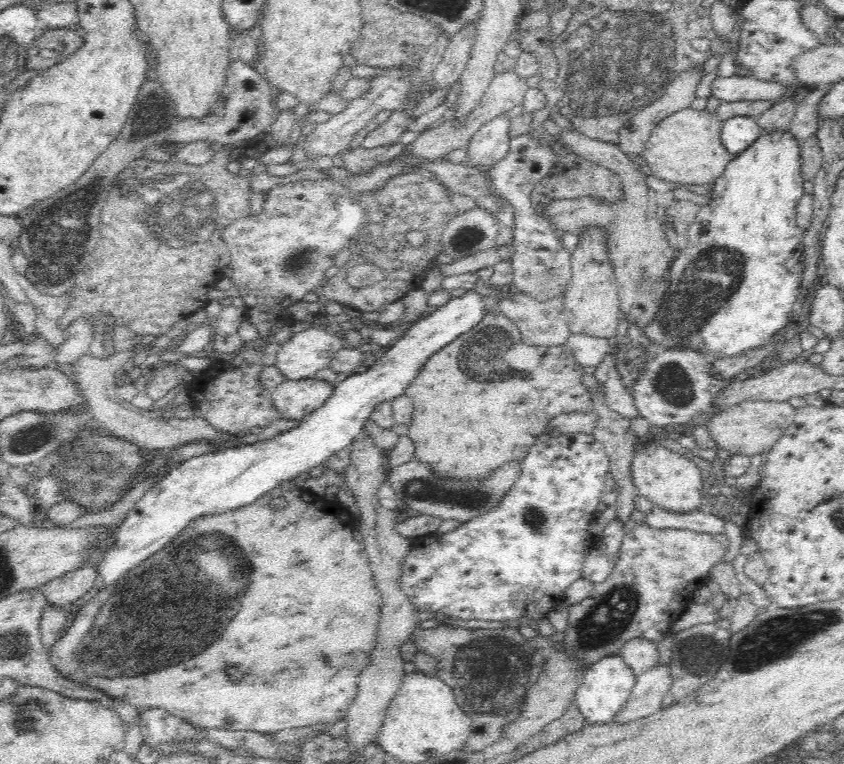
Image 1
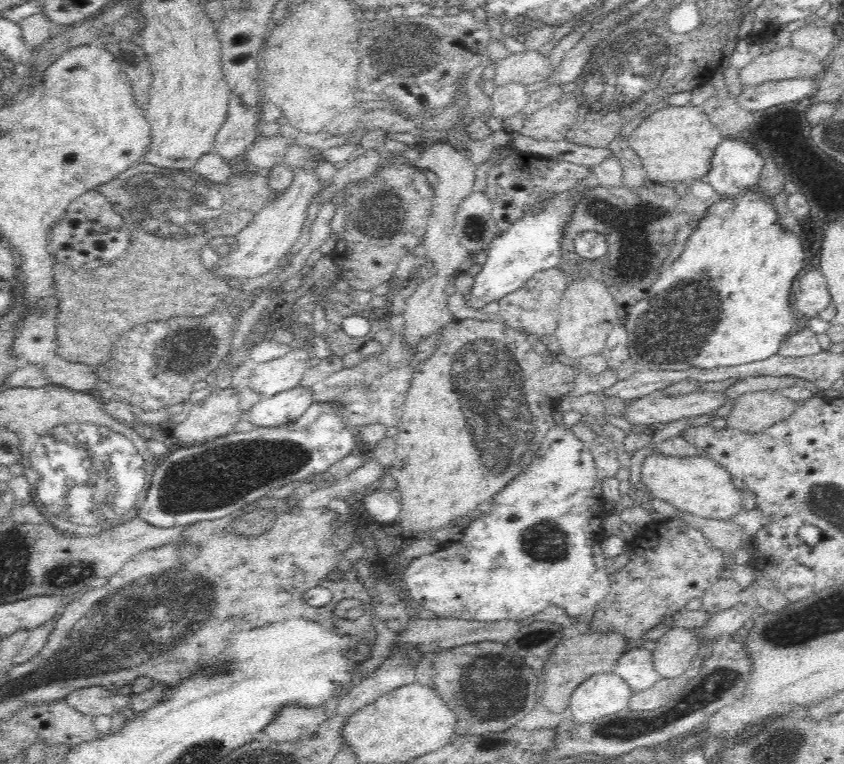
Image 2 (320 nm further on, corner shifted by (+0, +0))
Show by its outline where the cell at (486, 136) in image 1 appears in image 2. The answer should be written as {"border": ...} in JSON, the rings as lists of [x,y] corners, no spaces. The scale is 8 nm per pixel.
{"border":[[[507,82],[496,86],[491,95],[493,107],[489,114],[504,122],[505,118],[521,113],[521,110],[527,105],[528,98],[529,92],[526,85],[522,83]]]}

